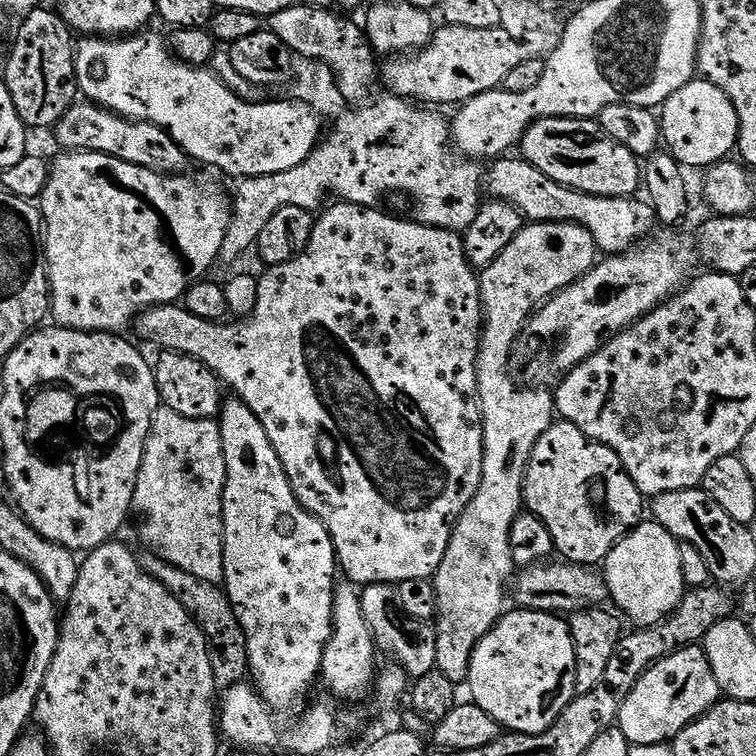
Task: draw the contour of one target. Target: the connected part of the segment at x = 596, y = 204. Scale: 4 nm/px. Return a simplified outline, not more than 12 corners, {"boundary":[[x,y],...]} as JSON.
{"boundary":[[523,158],[493,159],[492,200],[529,223],[581,224],[603,255],[653,235],[652,205],[564,188]]}

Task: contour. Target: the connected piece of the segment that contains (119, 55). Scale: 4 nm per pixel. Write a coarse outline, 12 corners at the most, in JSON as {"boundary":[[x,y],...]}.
{"boundary":[[158,34],[86,38],[79,93],[233,178],[298,167],[301,100],[249,103]]}

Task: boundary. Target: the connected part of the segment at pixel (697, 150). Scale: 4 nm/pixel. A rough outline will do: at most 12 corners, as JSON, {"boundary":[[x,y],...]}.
{"boundary":[[695,78],[660,108],[661,139],[704,169],[739,145],[728,95]]}

